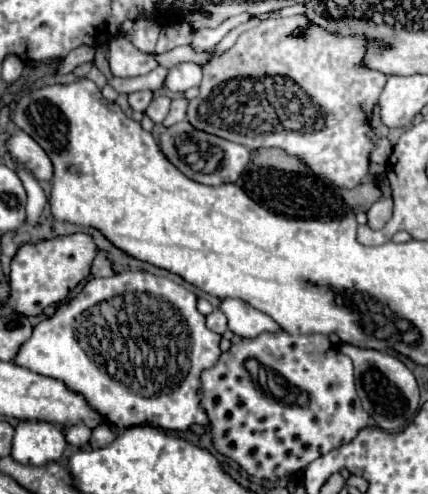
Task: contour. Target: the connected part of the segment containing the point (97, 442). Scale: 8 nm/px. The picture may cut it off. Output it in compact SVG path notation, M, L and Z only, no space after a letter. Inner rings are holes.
M99 426L93 430L91 436L91 448L105 448L117 440L117 434L109 426Z

